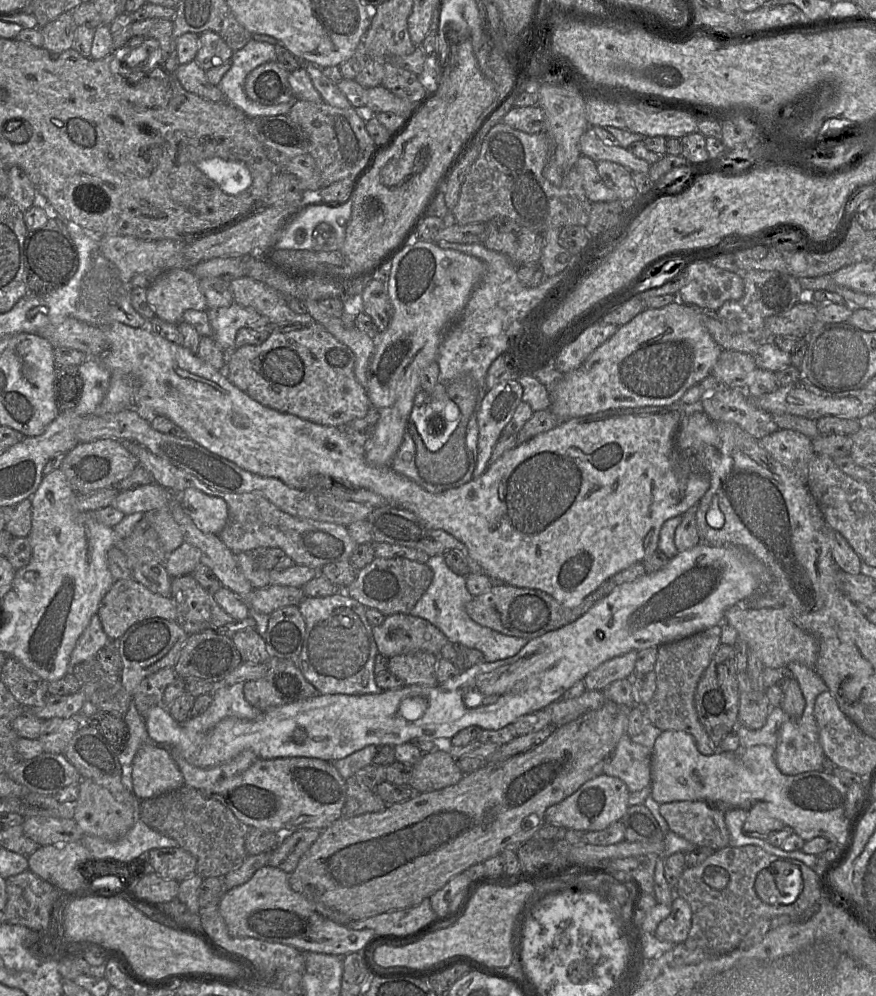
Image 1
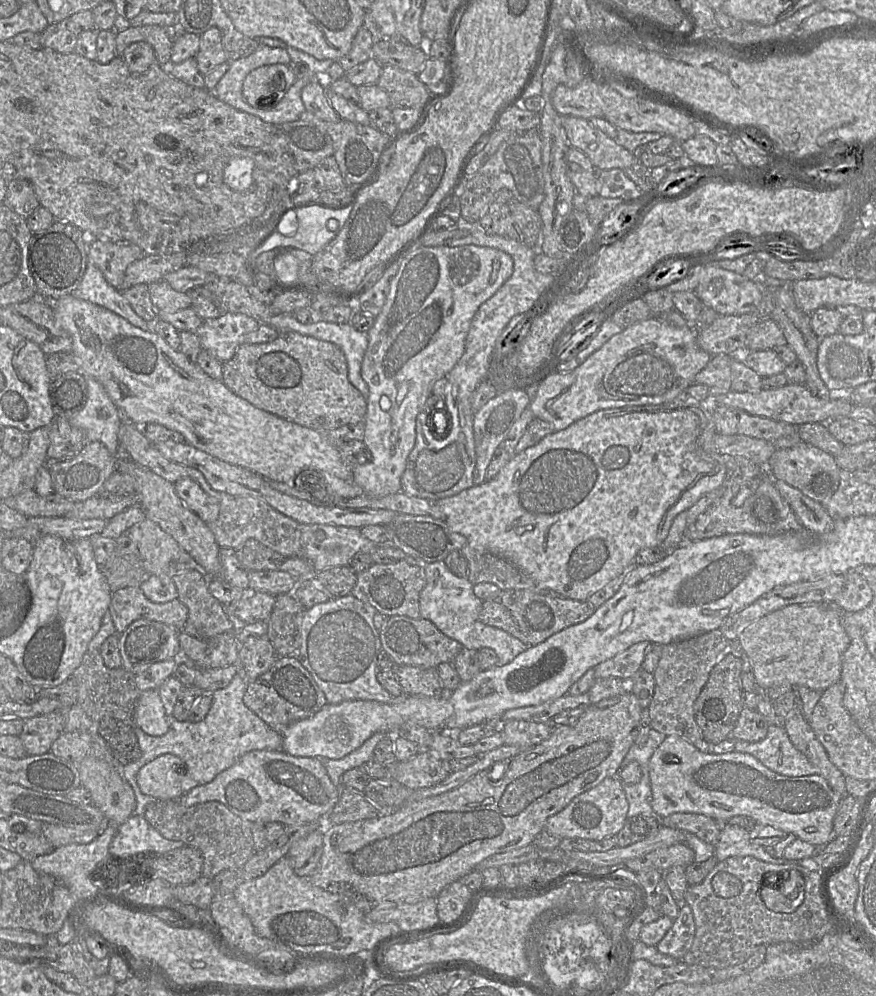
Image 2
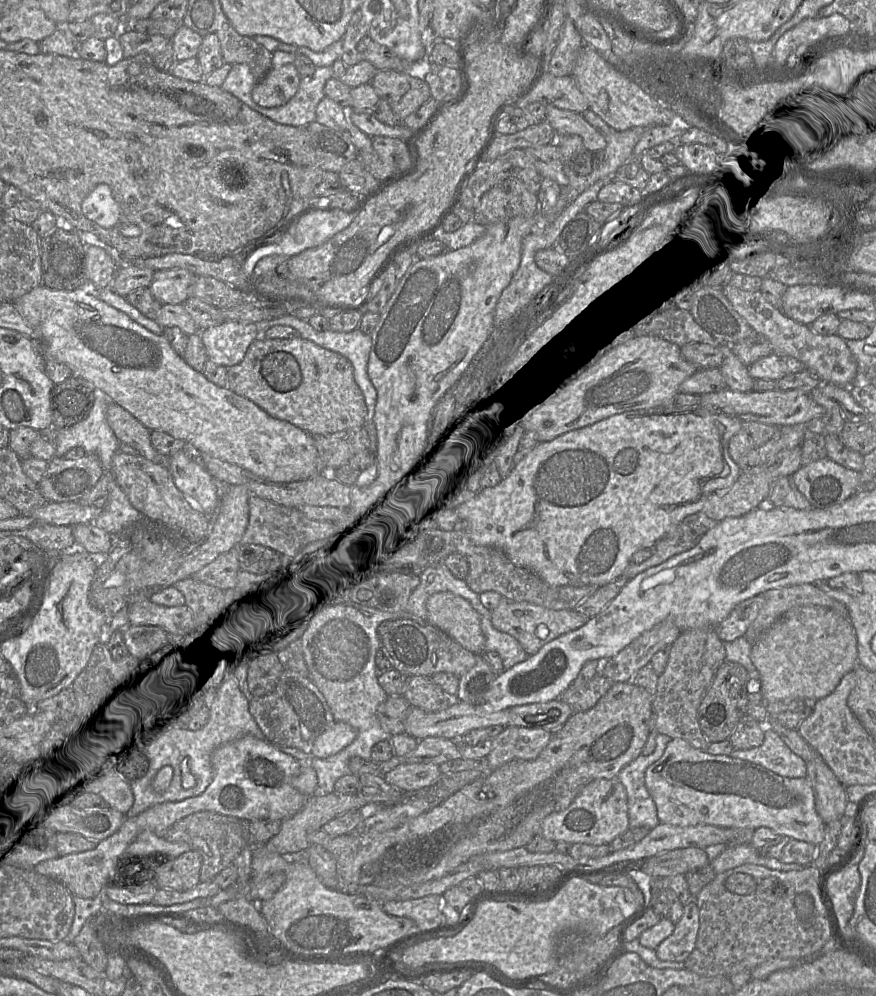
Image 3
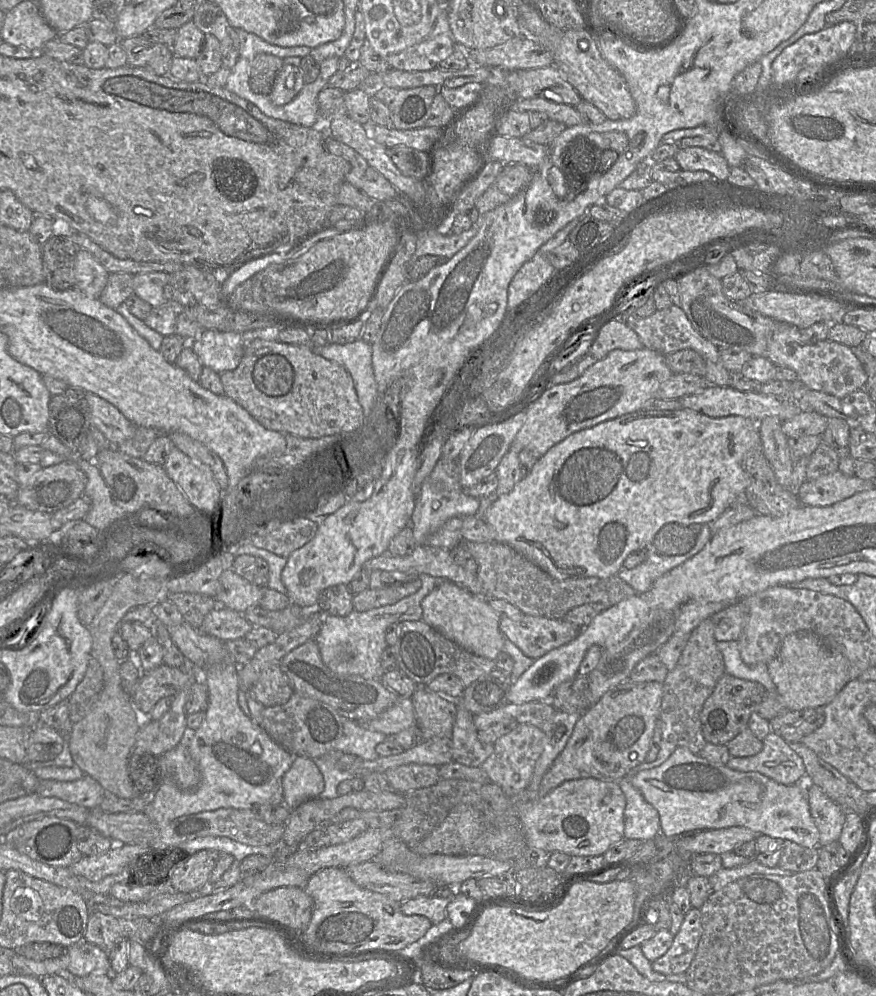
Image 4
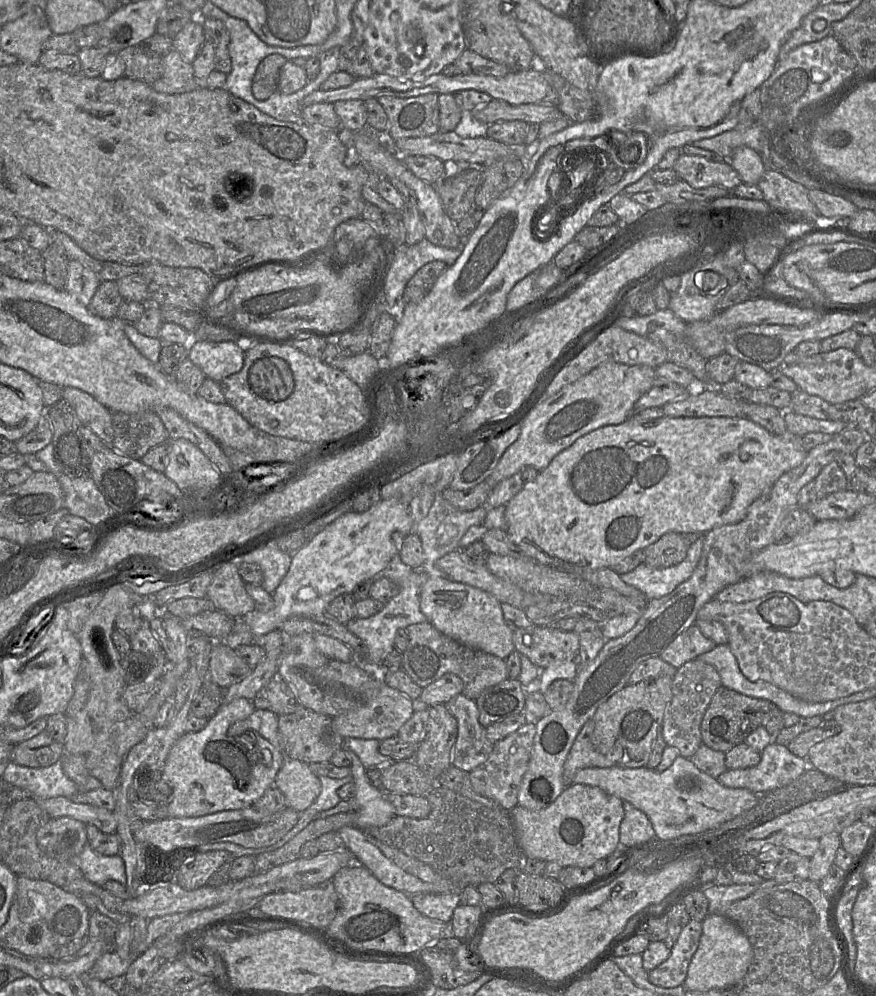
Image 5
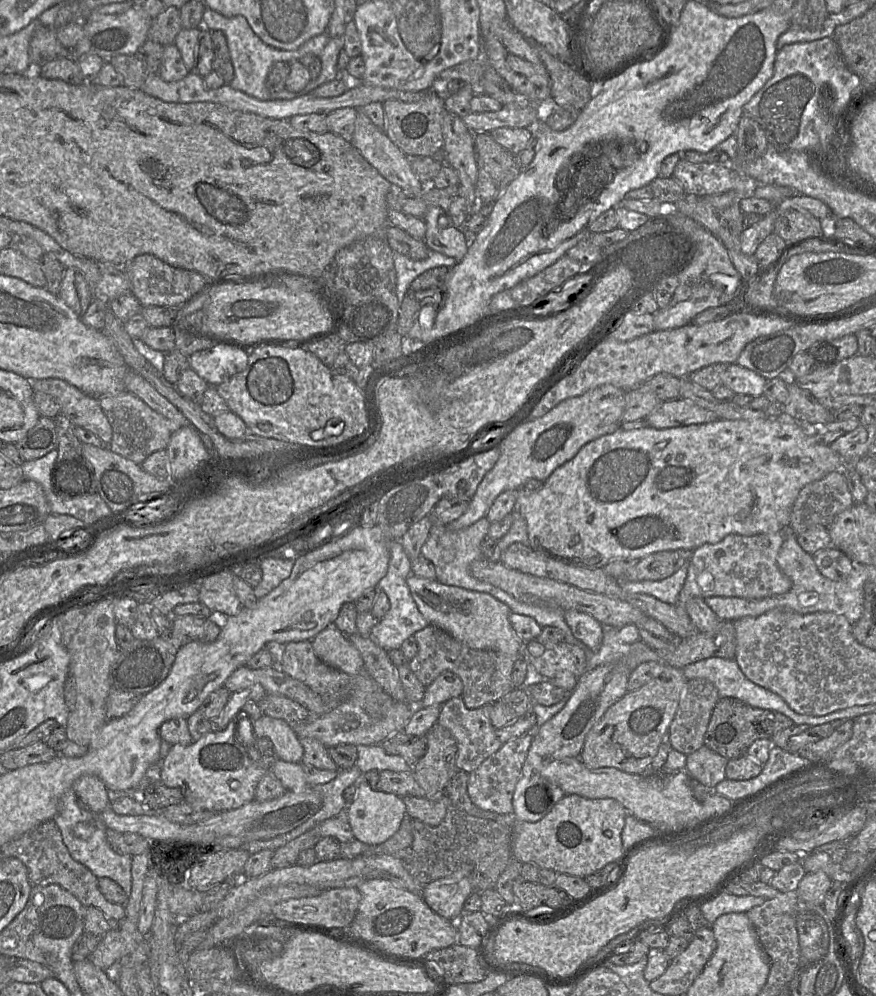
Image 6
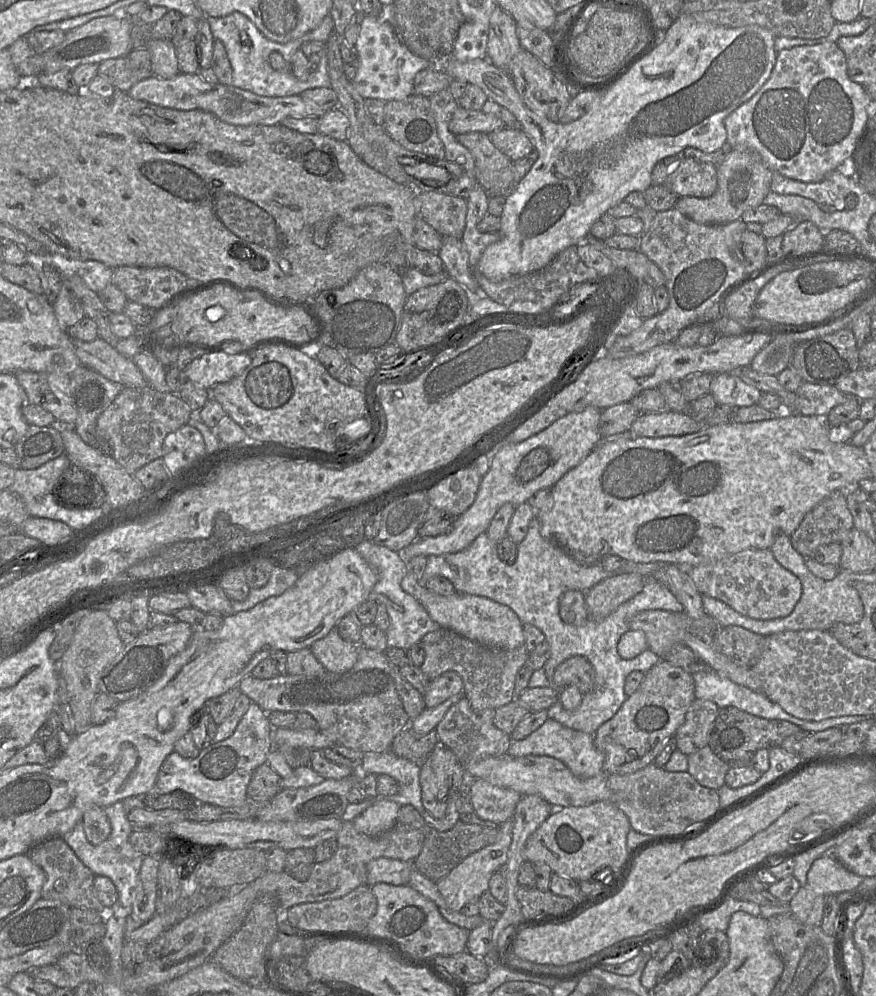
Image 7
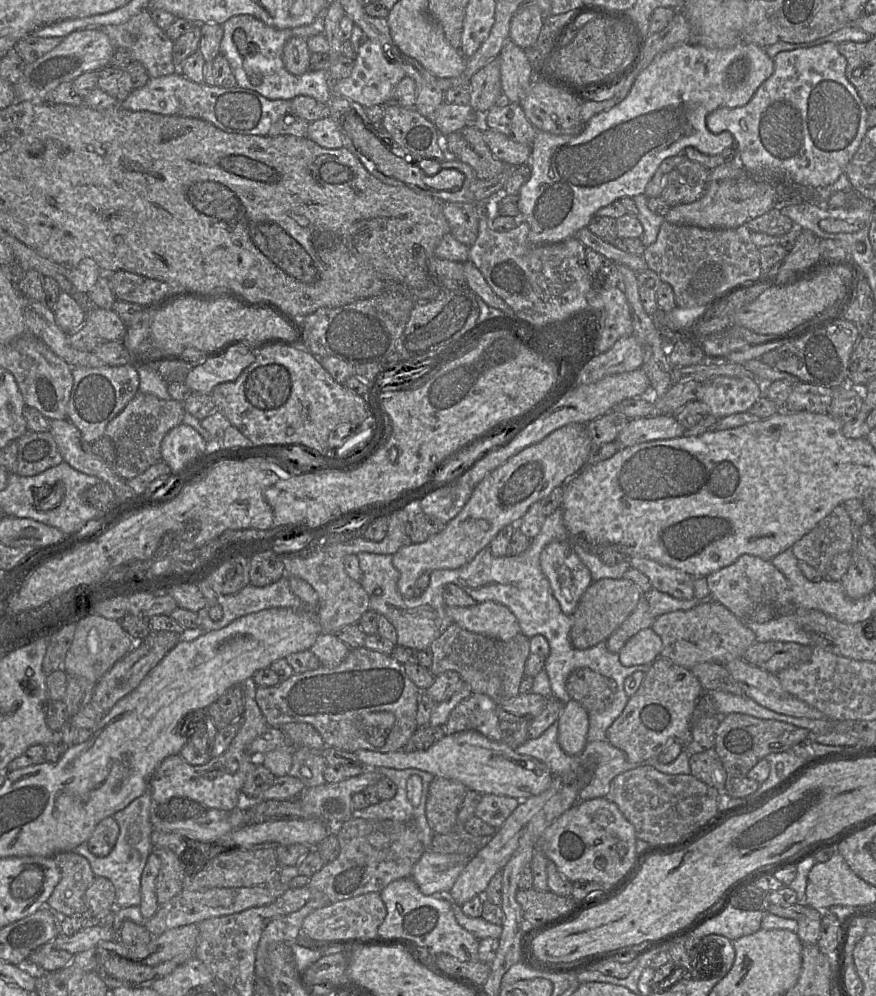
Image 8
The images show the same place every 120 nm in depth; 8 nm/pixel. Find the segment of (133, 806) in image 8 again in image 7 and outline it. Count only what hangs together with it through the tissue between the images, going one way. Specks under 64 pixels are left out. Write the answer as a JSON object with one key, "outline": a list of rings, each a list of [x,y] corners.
{"outline":[[[121,801],[105,807],[104,812],[109,819],[111,833],[101,844],[93,845],[87,840],[83,830],[82,821],[78,822],[74,828],[62,838],[74,851],[75,855],[95,876],[105,876],[113,882],[118,892],[117,907],[119,909],[128,909],[129,915],[131,915],[133,890],[137,885],[138,874],[144,856],[136,851],[129,842],[129,837],[135,830],[135,827],[127,818],[129,811],[126,811]]]}

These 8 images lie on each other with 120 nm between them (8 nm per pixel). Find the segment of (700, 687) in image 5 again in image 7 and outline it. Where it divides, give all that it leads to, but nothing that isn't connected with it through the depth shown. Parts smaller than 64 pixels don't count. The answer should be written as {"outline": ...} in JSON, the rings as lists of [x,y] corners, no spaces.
{"outline":[[[695,698],[685,715],[683,724],[675,733],[677,749],[685,755],[690,755],[708,745],[709,735],[718,715],[718,711],[719,707],[714,702]]]}

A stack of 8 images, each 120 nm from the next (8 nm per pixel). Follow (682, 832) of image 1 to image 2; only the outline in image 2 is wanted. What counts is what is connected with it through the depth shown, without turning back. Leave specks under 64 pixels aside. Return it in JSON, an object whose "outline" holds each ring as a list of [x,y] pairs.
{"outline":[[[673,813],[661,819],[661,825],[695,834],[702,841],[716,845],[721,833],[721,823],[697,813]]]}

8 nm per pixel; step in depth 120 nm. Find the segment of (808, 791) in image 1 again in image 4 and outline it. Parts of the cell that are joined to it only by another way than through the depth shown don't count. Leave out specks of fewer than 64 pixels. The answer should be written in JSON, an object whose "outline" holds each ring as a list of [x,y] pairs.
{"outline":[[[678,746],[660,766],[638,772],[631,777],[632,785],[659,814],[660,834],[668,838],[704,830],[744,826],[757,834],[789,840],[807,848],[818,848],[819,831],[810,814],[808,802],[808,781],[806,775],[798,784],[780,784],[758,772],[740,772],[726,765],[714,763],[692,753],[686,747]]]}

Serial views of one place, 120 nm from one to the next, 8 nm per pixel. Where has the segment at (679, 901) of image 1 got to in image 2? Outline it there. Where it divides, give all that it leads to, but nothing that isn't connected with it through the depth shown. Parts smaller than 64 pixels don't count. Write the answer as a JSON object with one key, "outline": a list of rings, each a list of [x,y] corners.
{"outline":[[[685,902],[678,916],[661,941],[655,946],[660,953],[681,960],[690,949],[695,936],[695,920],[691,907]]]}

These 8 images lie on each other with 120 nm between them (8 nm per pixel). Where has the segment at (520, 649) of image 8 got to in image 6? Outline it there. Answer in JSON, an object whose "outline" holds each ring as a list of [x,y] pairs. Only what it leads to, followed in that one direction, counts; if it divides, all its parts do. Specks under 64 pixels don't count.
{"outline":[[[431,624],[413,636],[417,641],[418,651],[415,657],[409,660],[409,668],[425,686],[430,685],[444,671],[458,675],[463,684],[461,696],[467,708],[486,706],[501,699],[514,688],[512,670],[517,656],[472,649],[443,629]]]}

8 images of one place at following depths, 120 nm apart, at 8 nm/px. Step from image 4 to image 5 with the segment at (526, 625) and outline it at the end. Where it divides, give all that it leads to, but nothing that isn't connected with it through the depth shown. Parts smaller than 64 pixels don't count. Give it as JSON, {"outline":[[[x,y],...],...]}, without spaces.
{"outline":[[[532,625],[528,628],[513,630],[515,650],[525,655],[539,669],[543,669],[556,661],[578,660],[579,637],[574,631],[562,631],[550,626]]]}

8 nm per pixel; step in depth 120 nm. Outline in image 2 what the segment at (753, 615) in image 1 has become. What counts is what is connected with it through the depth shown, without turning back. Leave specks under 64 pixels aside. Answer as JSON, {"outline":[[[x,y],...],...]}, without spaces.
{"outline":[[[808,603],[788,605],[771,612],[746,626],[737,638],[741,650],[752,664],[752,672],[757,688],[773,686],[805,686],[823,692],[840,681],[842,657],[850,639],[843,624],[841,612],[835,603]]]}

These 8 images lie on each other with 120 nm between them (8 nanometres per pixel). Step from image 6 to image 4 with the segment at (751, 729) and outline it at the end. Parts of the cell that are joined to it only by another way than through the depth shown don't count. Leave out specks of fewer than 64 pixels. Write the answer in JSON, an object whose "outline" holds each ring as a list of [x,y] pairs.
{"outline":[[[724,673],[706,699],[700,713],[701,730],[705,741],[715,745],[726,745],[748,727],[751,714],[757,712],[765,695],[766,689],[761,684]]]}

